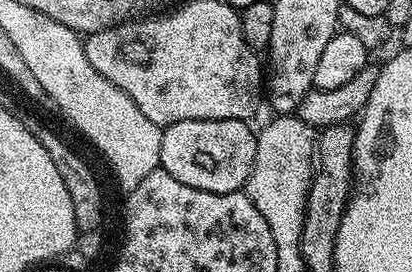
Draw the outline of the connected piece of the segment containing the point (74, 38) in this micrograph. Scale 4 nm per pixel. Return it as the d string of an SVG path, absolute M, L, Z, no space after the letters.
M63 23L51 31L49 43L35 45L37 51L31 51L31 59L29 62L23 59L24 62L39 79L50 102L57 104L62 115L105 156L122 190L134 189L160 166L162 126L151 123L126 93L91 67L91 59L85 54L85 42L75 31L63 27Z

